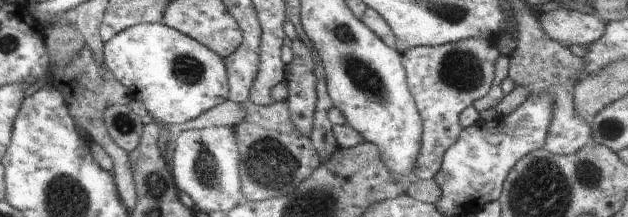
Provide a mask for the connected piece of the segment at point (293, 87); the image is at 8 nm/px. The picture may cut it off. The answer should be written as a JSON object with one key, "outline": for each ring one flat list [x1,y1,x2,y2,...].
{"outline":[[298,37,290,44,294,58,285,65,284,80,288,86,288,102,290,122,298,134,312,134,314,110,316,108,316,62,306,46,306,42]]}

